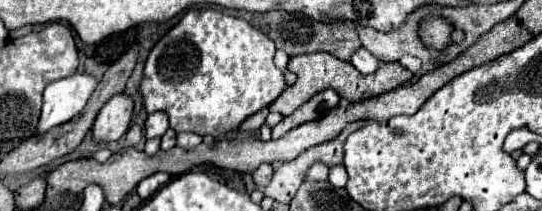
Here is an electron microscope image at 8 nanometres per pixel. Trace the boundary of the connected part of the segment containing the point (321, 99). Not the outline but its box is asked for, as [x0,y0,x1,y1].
[272,90,340,140]

